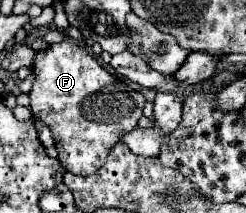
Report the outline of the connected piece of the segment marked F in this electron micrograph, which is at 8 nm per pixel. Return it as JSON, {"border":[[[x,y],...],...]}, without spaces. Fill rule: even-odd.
{"border":[[[63,39],[61,43],[37,51],[33,73],[35,81],[29,91],[31,111],[51,129],[59,151],[59,163],[65,171],[75,175],[95,173],[121,133],[133,131],[143,115],[145,97],[125,87],[123,81],[113,79],[115,75],[105,71],[87,49],[77,47],[73,39]]]}

